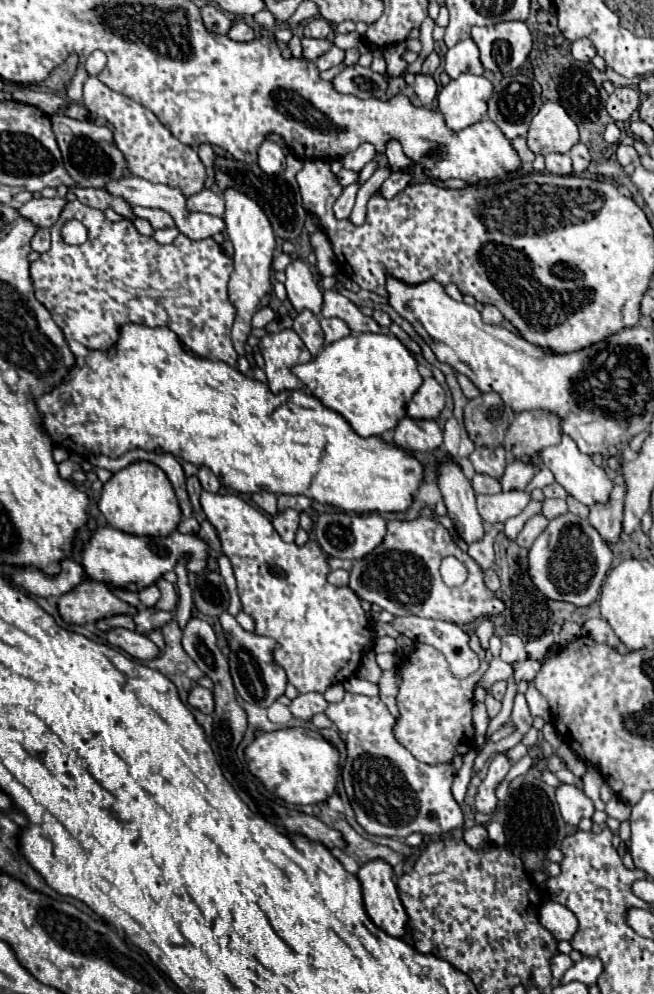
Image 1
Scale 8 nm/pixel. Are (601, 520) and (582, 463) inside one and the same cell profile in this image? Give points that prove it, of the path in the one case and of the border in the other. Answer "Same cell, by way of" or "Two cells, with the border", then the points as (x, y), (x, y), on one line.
Two cells, with the border (589, 507), (592, 507), (594, 504), (596, 504), (596, 502), (606, 503), (608, 501), (610, 492), (612, 491), (612, 488), (615, 484)

